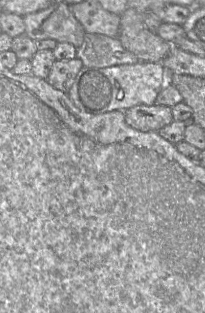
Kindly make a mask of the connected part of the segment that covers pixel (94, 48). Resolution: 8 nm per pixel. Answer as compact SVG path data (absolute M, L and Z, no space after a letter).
M86 32L83 43L76 50L76 58L81 60L83 66L93 68L135 64L139 61L122 46L118 37Z

